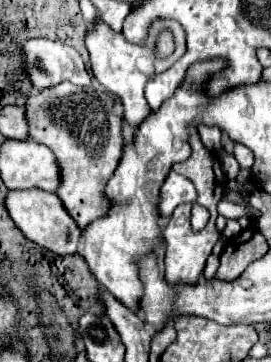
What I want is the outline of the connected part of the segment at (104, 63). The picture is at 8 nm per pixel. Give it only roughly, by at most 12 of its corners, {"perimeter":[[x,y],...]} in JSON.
{"perimeter":[[102,18],[86,32],[94,76],[134,128],[150,114],[146,80],[182,56],[158,58]]}

